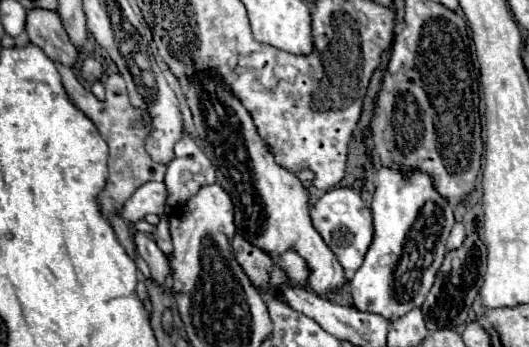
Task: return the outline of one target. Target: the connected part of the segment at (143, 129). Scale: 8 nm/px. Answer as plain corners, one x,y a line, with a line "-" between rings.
59,68
59,74
63,78
63,86
67,88
67,94
71,100
77,104
81,112
85,112
93,124
99,128
99,134
109,146
109,180
105,190
99,194
99,198
113,198
117,202
127,202
131,194
143,186
147,180
163,180
165,178
165,164
159,164
151,160
151,156
145,152
145,140
151,132
151,116
143,108
135,108
129,102
127,86
125,80
119,74
109,76
109,86
107,86
107,96
105,100
97,100
71,72
71,68

